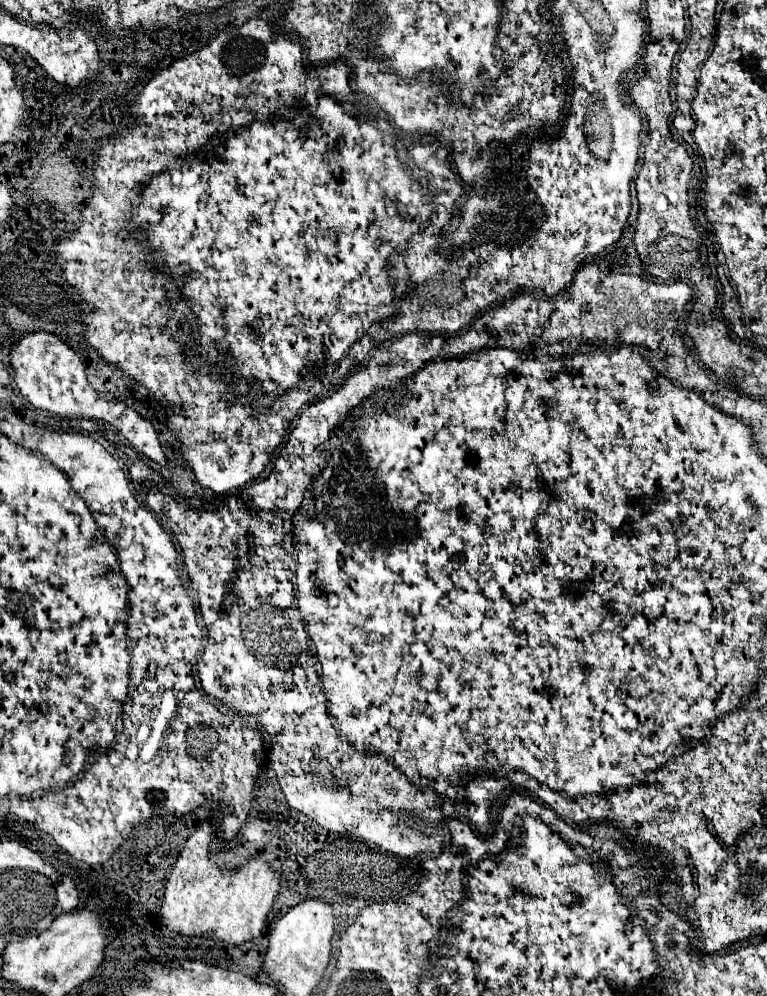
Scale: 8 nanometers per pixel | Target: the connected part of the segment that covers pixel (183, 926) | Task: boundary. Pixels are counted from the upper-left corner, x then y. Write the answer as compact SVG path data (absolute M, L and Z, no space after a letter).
M204 822L186 840L166 882L160 920L168 930L184 936L206 936L240 946L262 934L266 916L280 890L280 876L262 858L254 858L238 870L220 870L210 862L210 836L212 826Z

